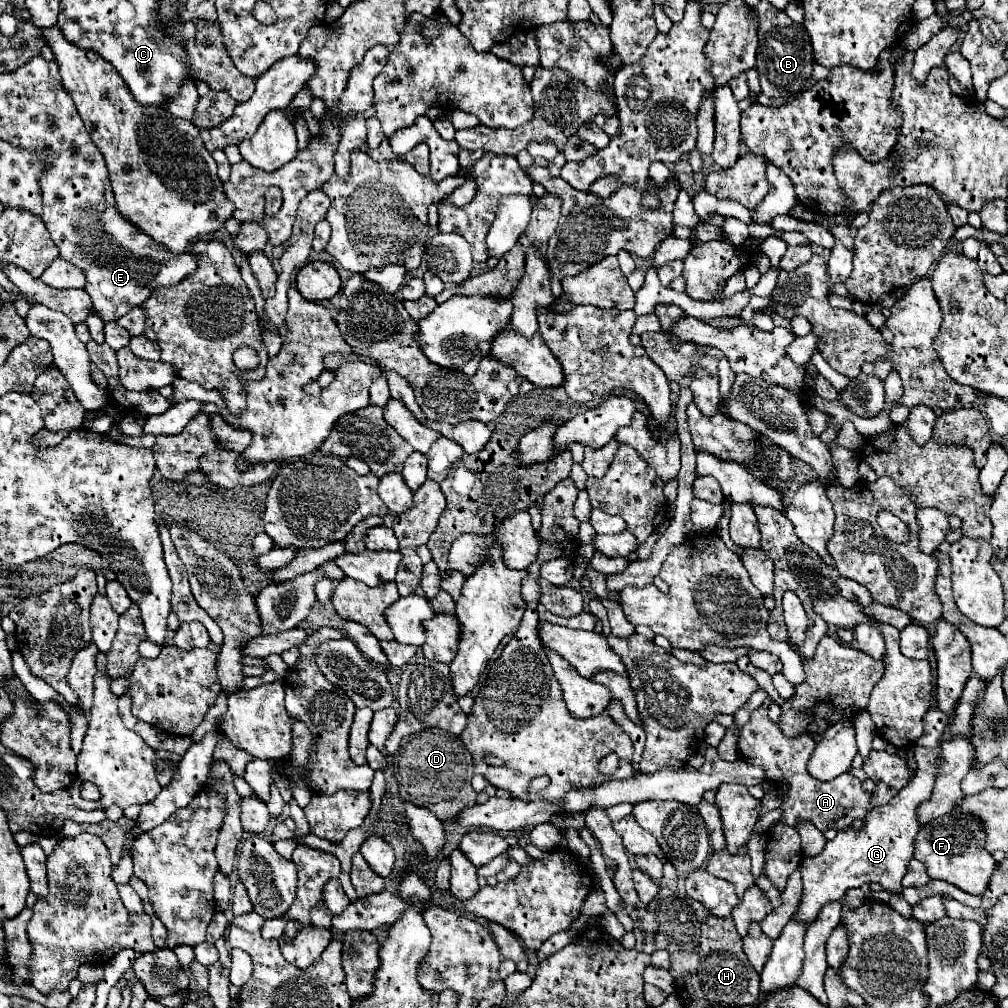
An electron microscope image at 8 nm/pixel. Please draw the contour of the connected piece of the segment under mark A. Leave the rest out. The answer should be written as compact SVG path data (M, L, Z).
M762 704L756 708L748 720L748 724L740 730L740 740L738 740L738 752L744 762L752 766L760 766L766 772L766 780L774 784L774 788L780 790L780 780L786 780L786 790L784 790L784 800L782 800L782 816L780 824L788 826L798 826L802 820L812 822L816 828L824 830L844 830L850 828L854 820L862 820L868 810L874 808L872 804L872 792L866 792L862 788L862 780L854 778L850 772L834 778L832 782L820 782L814 776L808 774L806 766L816 748L816 740L808 734L798 736L798 738L786 738L778 724L768 718L768 708Z

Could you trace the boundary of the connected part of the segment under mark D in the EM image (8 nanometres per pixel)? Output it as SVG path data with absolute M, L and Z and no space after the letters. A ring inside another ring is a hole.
M422 732L418 736L404 736L398 752L392 758L392 764L402 800L428 808L442 822L452 820L456 812L476 804L476 792L470 786L470 778L474 776L472 756L466 752L462 740L456 736L428 738L428 732Z

